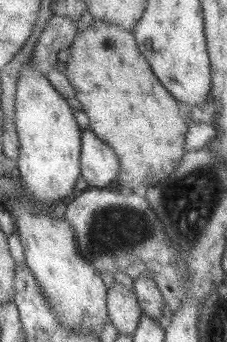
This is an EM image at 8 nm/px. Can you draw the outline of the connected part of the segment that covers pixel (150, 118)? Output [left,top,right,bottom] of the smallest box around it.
[64,20,187,190]

